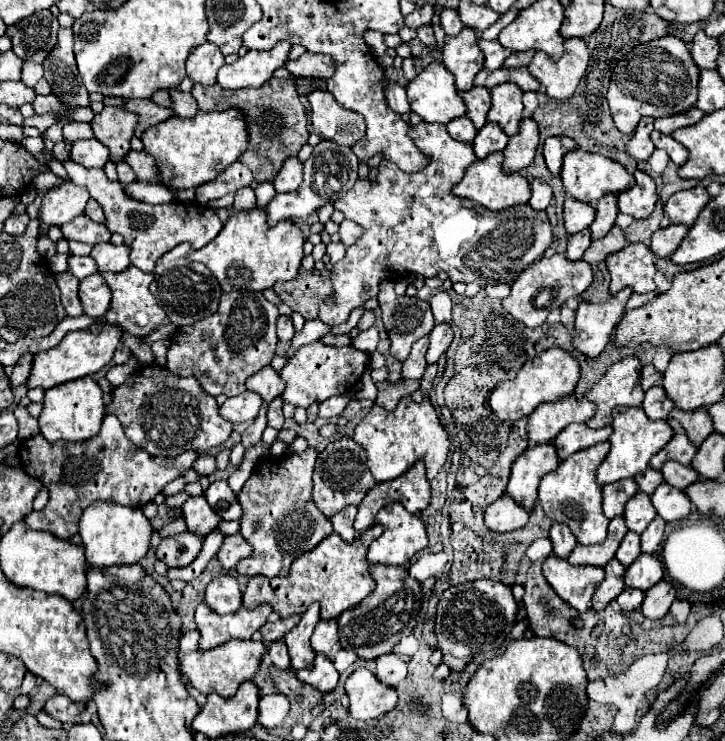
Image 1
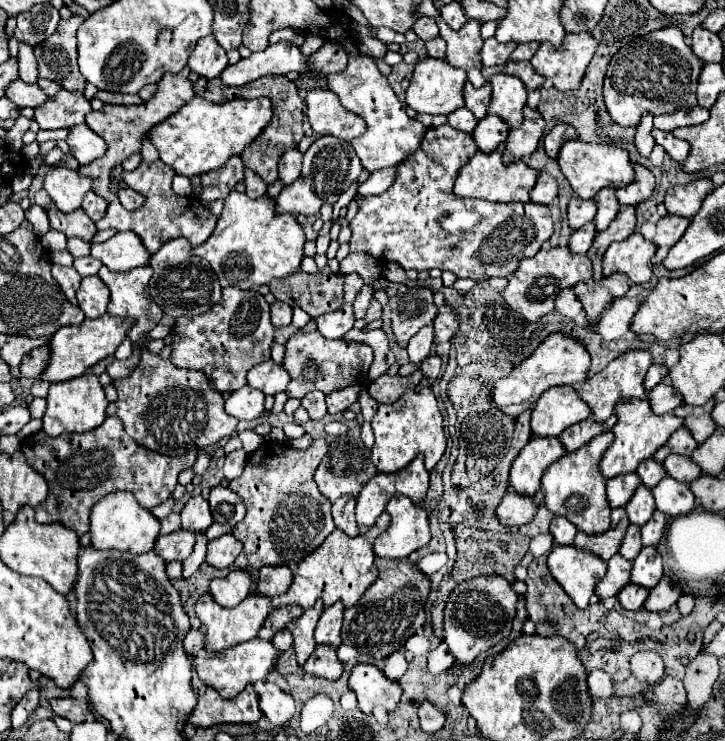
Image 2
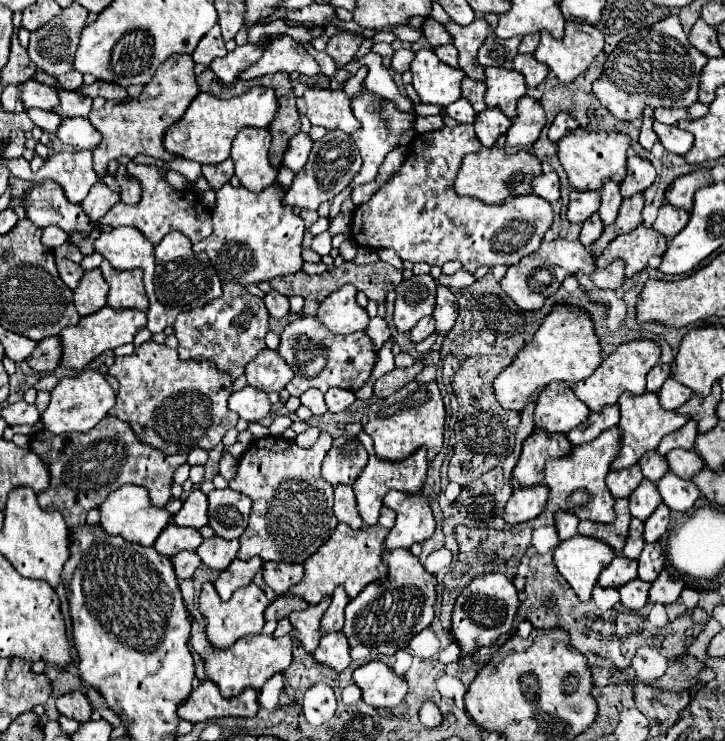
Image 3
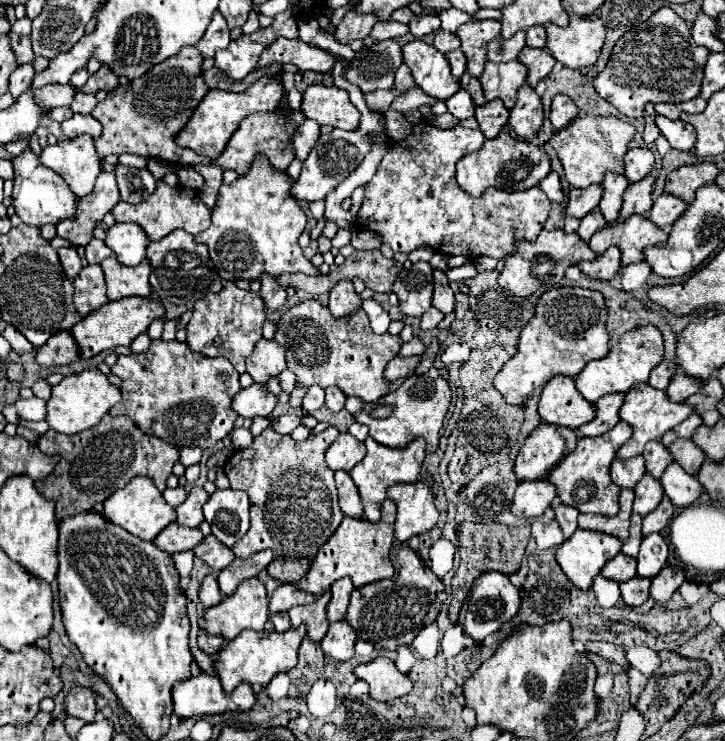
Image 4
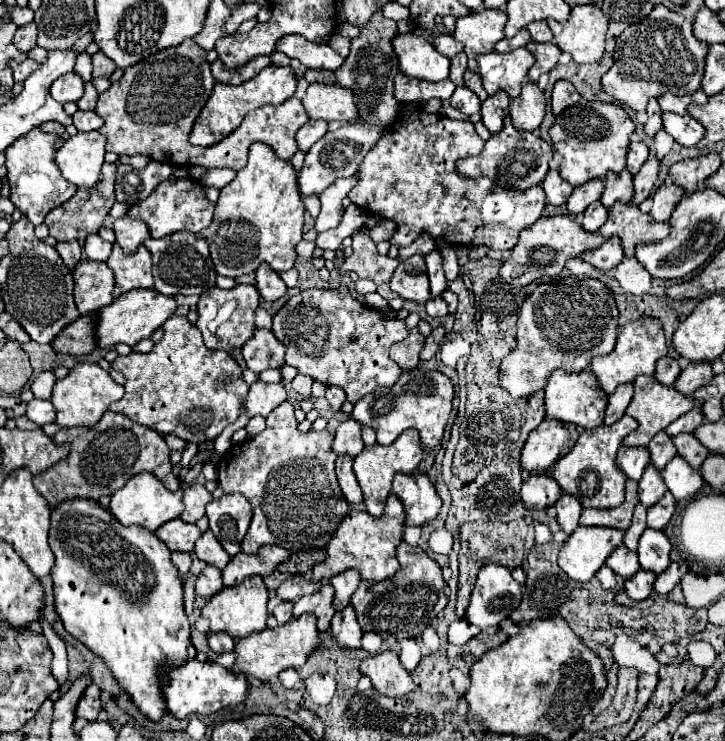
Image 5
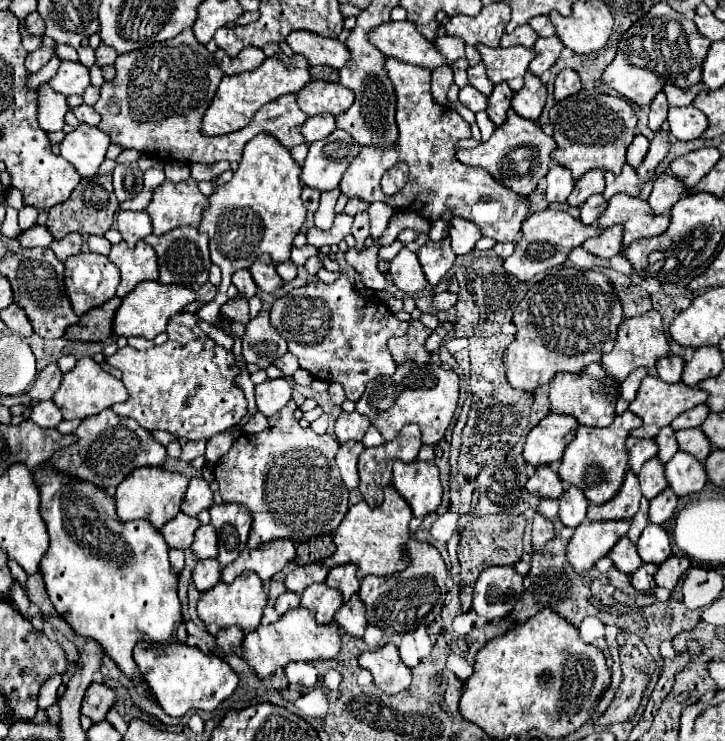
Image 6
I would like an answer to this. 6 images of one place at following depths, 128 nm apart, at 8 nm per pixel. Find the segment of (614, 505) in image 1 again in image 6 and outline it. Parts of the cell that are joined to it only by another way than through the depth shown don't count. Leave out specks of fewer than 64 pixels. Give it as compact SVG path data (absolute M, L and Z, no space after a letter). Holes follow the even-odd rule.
M630 436L626 440L626 446L628 446L628 460L630 460L630 468L632 472L640 472L642 464L650 458L656 456L658 452L658 444L654 438L634 438Z

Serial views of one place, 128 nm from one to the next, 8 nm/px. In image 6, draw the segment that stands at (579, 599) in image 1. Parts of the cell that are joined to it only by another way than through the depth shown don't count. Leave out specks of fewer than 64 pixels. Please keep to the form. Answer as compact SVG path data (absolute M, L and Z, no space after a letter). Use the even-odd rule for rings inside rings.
M584 520L570 544L568 544L568 560L576 568L576 572L590 570L598 558L606 556L612 546L628 532L630 520L608 520L608 522L590 522Z

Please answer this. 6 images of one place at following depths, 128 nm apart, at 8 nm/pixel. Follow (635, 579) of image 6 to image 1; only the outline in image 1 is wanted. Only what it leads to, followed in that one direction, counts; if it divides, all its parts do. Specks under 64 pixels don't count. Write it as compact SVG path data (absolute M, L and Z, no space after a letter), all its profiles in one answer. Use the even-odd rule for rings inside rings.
M624 588L622 594L620 594L616 600L618 600L618 604L620 604L620 608L622 608L624 612L630 612L630 610L640 608L640 604L642 604L642 600L644 600L644 592L640 592L640 590L636 590L636 588Z

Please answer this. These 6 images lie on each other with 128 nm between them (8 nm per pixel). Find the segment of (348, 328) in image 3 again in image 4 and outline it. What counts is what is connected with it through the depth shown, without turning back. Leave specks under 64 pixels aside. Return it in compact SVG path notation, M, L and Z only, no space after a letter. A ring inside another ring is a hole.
M350 280L338 282L332 290L330 290L330 300L328 300L328 308L332 312L332 316L336 318L344 318L350 312L360 308L360 296L356 294L354 286Z

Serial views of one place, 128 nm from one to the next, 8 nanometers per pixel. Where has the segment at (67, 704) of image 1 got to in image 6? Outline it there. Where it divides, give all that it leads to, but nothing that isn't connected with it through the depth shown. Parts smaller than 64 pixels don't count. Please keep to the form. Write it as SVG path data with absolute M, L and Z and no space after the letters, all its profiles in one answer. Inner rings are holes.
M92 682L82 700L82 714L92 718L92 722L102 722L114 704L116 692L106 684Z

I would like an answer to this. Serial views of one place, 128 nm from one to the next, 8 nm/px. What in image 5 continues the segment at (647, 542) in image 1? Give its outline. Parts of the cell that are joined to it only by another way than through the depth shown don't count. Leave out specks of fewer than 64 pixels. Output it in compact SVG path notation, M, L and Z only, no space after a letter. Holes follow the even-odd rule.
M666 492L654 506L648 508L648 526L654 530L662 530L670 522L674 508L676 508L676 500L670 492Z

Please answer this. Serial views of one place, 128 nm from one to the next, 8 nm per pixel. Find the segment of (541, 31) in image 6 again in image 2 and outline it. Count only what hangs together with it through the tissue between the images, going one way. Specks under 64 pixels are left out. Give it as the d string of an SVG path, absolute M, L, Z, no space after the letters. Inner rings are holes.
M524 42L524 44L518 44L518 48L512 52L510 60L530 60L532 54L536 52L538 48L538 42Z

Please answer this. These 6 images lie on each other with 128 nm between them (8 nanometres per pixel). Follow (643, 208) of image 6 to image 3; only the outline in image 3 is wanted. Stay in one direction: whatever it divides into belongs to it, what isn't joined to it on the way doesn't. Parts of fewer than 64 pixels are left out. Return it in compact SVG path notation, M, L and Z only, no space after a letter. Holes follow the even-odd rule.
M640 224L632 232L614 238L594 262L596 268L606 268L612 260L622 258L626 262L626 276L632 276L644 270L652 256L662 256L666 252L666 244L668 242L660 232Z

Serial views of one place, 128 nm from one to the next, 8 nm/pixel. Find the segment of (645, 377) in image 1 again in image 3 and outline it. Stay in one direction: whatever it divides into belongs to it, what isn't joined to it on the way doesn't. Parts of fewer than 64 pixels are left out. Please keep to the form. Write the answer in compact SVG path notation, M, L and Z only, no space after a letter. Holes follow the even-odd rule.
M656 364L656 366L648 372L648 386L646 386L646 388L648 388L650 392L658 392L668 376L670 376L670 366Z

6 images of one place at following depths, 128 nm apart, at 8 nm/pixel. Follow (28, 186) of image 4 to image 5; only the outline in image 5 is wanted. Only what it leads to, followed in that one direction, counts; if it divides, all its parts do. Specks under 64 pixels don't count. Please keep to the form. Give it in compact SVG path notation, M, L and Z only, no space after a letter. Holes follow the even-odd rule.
M32 128L28 134L20 136L12 146L6 148L6 168L8 168L8 184L10 184L10 200L12 204L22 210L28 220L38 226L44 222L46 214L70 200L76 194L74 184L68 184L64 176L60 176L56 164L56 140L60 136L46 134L40 128Z

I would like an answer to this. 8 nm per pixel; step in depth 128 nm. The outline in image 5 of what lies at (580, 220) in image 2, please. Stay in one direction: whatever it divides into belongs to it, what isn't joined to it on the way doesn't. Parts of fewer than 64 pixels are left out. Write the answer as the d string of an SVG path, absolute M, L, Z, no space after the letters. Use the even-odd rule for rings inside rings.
M592 178L592 180L584 182L582 186L576 186L574 192L572 192L572 196L566 202L570 214L574 214L574 216L582 214L588 204L600 200L602 192L604 192L604 182L600 178Z

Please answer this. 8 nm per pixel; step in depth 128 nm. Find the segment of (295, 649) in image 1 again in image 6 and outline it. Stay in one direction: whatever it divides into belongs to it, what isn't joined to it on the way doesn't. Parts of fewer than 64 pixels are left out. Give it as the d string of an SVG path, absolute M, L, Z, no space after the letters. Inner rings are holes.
M312 584L302 592L300 606L314 612L316 622L328 624L334 620L334 612L342 606L342 592L328 588L326 584Z

